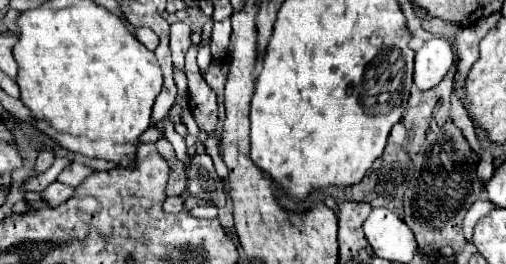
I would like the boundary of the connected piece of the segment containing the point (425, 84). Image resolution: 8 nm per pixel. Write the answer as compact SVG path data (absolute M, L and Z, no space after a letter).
M443 38L427 40L415 54L413 82L419 90L429 90L443 80L451 66L453 66L451 44Z

